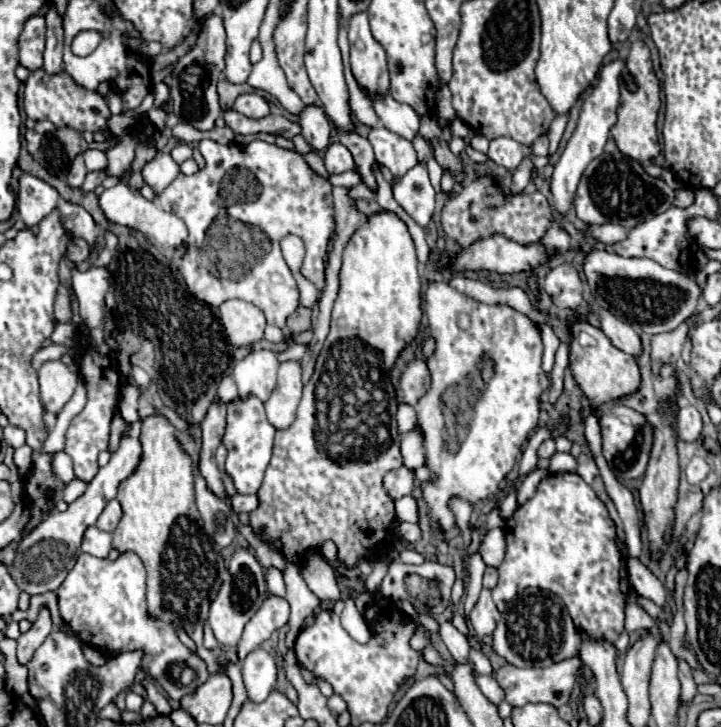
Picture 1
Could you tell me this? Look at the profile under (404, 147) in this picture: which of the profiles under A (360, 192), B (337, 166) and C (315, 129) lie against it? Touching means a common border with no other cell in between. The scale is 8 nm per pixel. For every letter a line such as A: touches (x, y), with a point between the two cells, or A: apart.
A: apart
B: apart
C: apart

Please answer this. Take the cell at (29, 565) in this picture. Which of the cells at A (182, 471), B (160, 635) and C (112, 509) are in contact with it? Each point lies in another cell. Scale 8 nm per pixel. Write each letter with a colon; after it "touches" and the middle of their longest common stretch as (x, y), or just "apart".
A: touches (135, 471)
B: touches (69, 571)
C: touches (103, 510)

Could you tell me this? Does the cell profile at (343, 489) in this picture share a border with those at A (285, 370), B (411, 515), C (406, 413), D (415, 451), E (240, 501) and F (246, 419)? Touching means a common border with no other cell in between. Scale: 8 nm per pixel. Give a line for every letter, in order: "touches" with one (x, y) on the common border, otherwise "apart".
A: touches (295, 411)
B: touches (394, 512)
C: touches (395, 421)
D: touches (400, 451)
E: touches (258, 504)
F: touches (269, 461)

